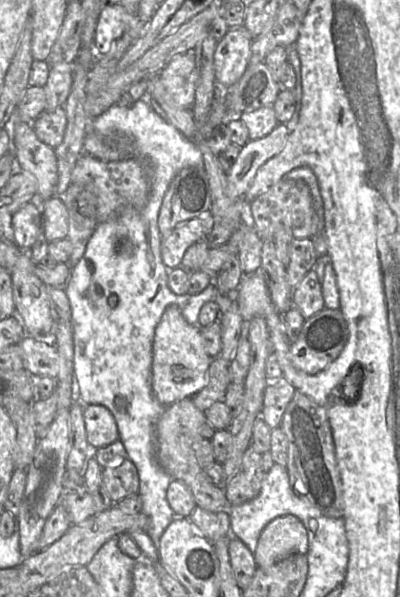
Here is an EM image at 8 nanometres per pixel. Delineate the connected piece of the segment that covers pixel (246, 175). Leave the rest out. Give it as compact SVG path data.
M279 123L265 137L249 140L241 148L237 160L227 172L227 194L231 199L244 198L259 168L284 149L289 135L288 126Z

